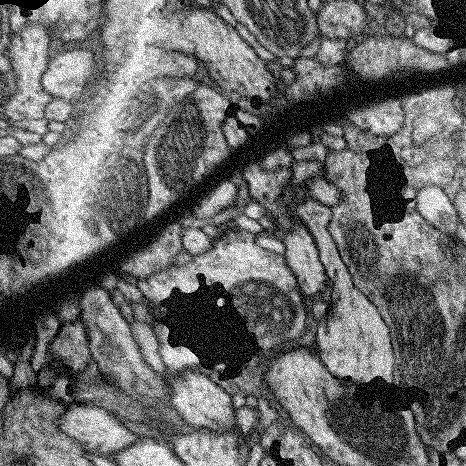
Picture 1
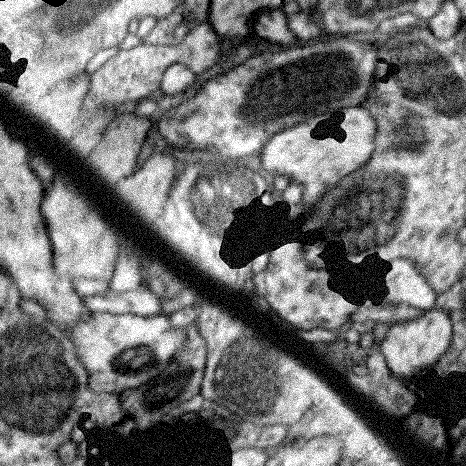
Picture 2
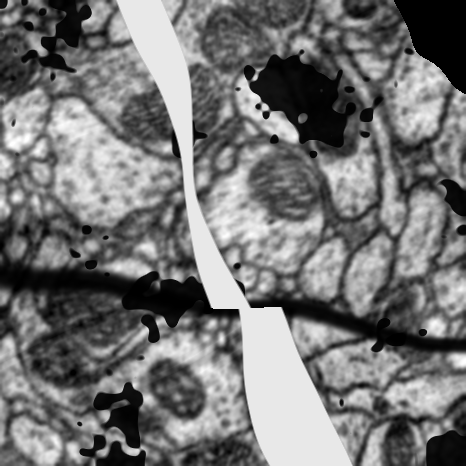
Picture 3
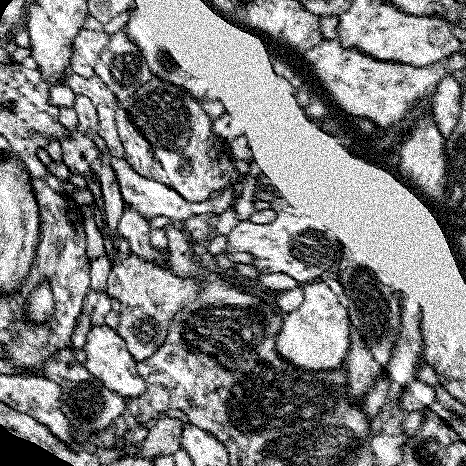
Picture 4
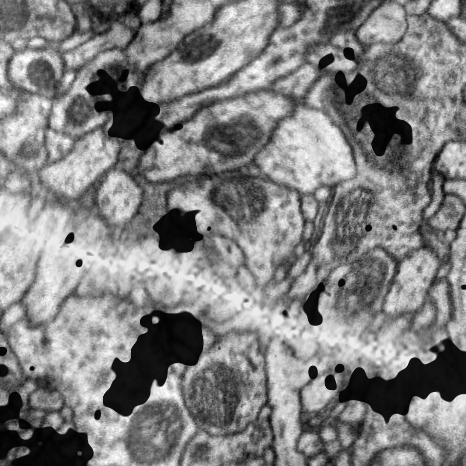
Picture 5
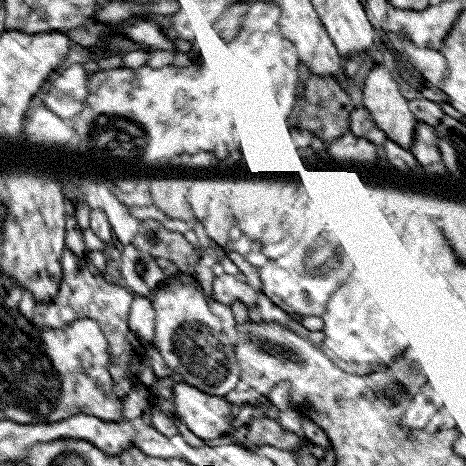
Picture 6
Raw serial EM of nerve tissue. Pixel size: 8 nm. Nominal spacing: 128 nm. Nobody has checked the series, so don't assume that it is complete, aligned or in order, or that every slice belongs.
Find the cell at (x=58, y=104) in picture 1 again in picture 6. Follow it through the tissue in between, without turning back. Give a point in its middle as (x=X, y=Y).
(x=65, y=100)

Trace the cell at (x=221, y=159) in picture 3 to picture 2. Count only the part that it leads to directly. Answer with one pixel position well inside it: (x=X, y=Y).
(x=260, y=262)

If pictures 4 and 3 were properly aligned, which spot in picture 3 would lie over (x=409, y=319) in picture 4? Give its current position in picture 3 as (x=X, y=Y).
(x=377, y=129)

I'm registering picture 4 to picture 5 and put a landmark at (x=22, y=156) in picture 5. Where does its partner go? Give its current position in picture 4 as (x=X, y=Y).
(x=460, y=68)

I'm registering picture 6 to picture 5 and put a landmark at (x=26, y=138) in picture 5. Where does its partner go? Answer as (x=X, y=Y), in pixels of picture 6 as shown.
(x=422, y=79)

